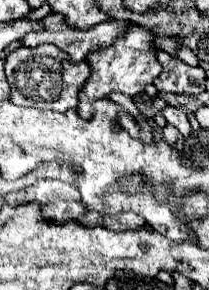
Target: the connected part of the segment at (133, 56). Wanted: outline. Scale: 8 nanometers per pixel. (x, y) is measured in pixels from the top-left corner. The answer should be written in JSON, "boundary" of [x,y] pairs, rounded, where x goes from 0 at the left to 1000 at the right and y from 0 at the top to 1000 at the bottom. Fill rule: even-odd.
{"boundary":[[[636,90],[617,97],[617,110],[598,117],[598,131],[569,131],[531,166],[502,166],[483,179],[435,179],[407,214],[435,234],[435,255],[416,269],[416,283],[397,290],[397,303],[378,310],[378,359],[368,359],[368,386],[388,407],[435,407],[445,400],[445,352],[512,338],[531,317],[579,317],[608,324],[627,338],[665,338],[694,324],[694,303],[761,262],[770,228],[742,200],[742,166],[732,166],[732,131],[742,117],[713,110],[684,90]]]}

